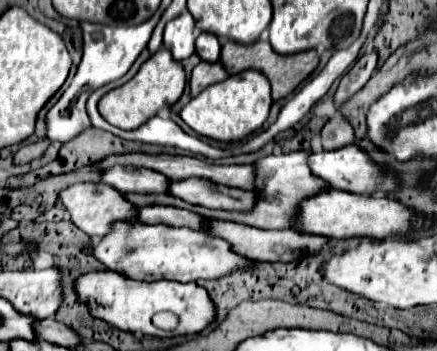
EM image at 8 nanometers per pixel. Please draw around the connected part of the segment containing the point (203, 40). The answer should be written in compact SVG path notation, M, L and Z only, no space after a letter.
M200 34L196 38L196 54L204 60L204 62L218 62L218 38L214 38L214 34Z

